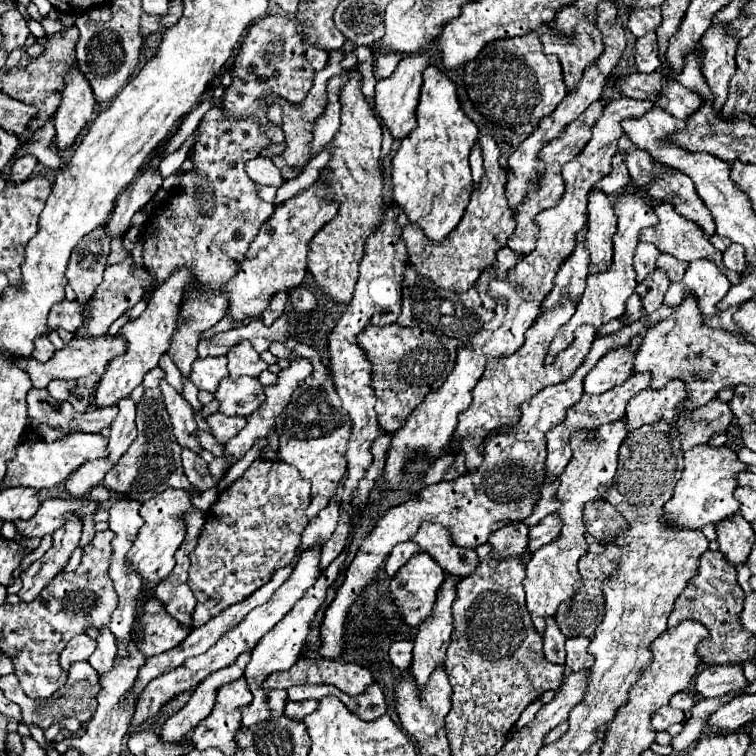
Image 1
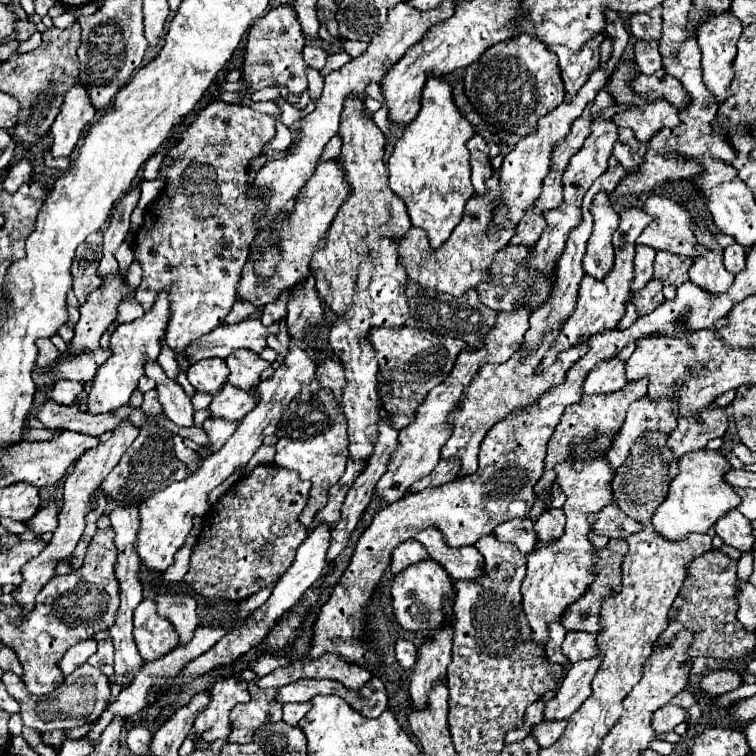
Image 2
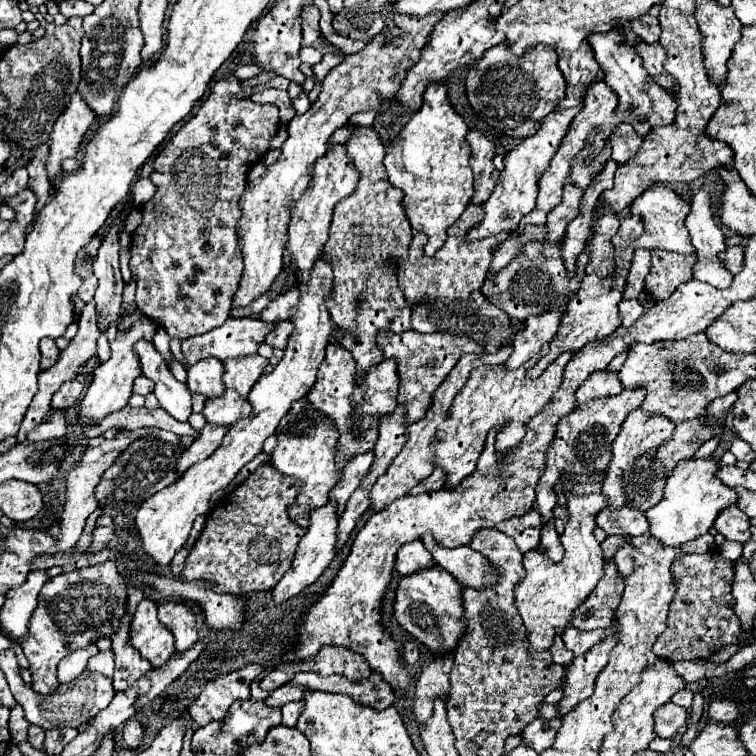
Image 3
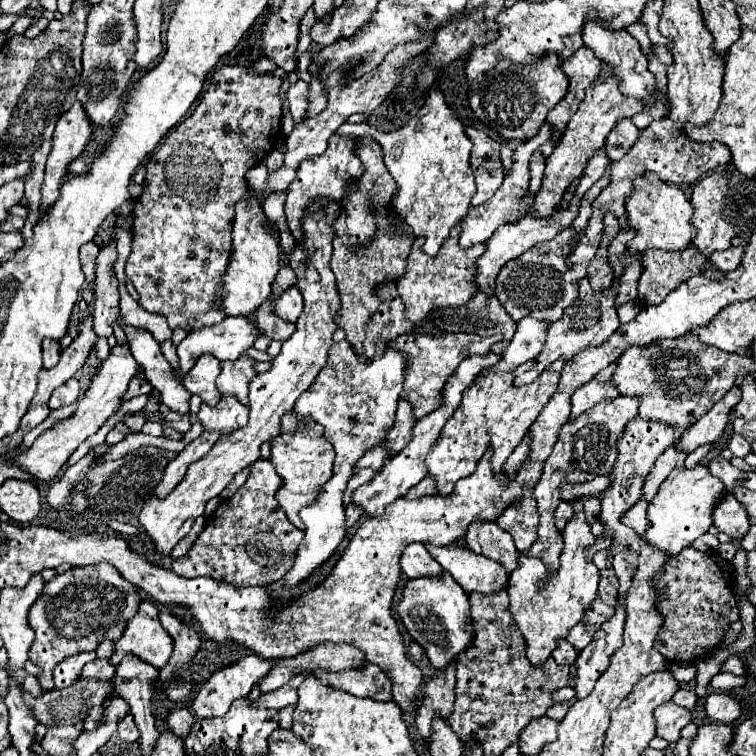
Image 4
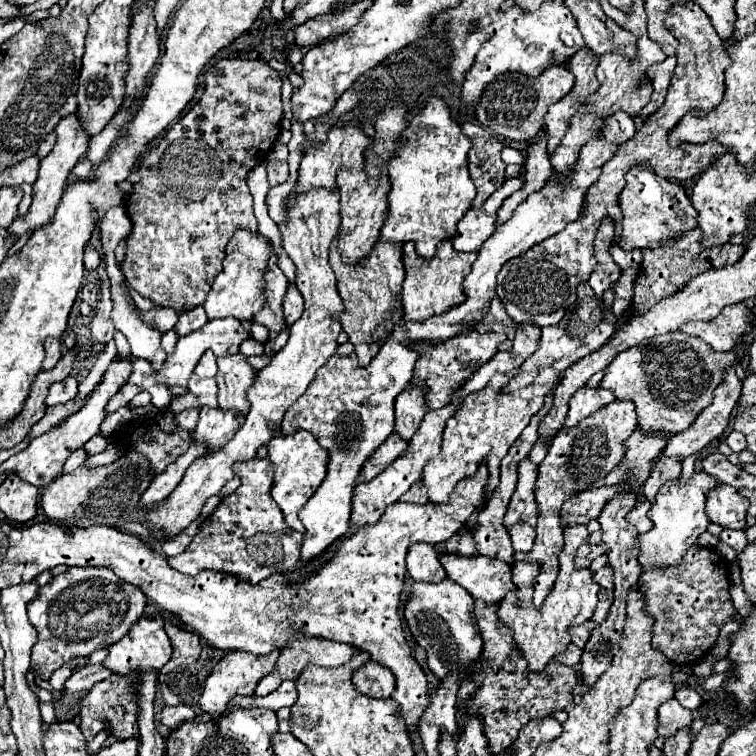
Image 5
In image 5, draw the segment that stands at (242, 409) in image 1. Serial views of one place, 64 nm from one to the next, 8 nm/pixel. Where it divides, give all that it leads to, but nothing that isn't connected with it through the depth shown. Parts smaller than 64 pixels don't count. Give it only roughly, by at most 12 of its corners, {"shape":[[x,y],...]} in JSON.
{"shape":[[200,408],[194,440],[208,452],[228,442],[242,426],[236,410]]}

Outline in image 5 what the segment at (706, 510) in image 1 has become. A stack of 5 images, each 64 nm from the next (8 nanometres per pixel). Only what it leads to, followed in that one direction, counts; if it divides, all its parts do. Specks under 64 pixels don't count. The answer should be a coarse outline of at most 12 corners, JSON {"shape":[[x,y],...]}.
{"shape":[[694,472],[660,486],[640,534],[644,568],[674,566],[706,532],[706,494]]}

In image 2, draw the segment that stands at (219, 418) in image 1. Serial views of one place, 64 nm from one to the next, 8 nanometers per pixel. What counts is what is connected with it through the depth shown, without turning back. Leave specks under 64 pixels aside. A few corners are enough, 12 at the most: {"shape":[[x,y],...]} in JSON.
{"shape":[[208,418],[202,428],[210,436],[206,450],[216,452],[240,422]]}

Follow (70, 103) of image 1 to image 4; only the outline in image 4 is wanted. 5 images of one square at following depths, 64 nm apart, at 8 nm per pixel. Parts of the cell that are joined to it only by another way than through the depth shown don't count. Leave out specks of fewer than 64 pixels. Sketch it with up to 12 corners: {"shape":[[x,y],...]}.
{"shape":[[78,100],[56,122],[42,188],[42,214],[60,196],[68,164],[92,140]]}

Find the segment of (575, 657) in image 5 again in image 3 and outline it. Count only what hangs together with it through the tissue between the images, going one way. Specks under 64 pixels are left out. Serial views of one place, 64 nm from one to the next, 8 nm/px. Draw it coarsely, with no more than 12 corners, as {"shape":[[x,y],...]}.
{"shape":[[556,628],[554,644],[550,646],[552,660],[568,666],[572,662],[572,652],[564,650],[562,632]]}

